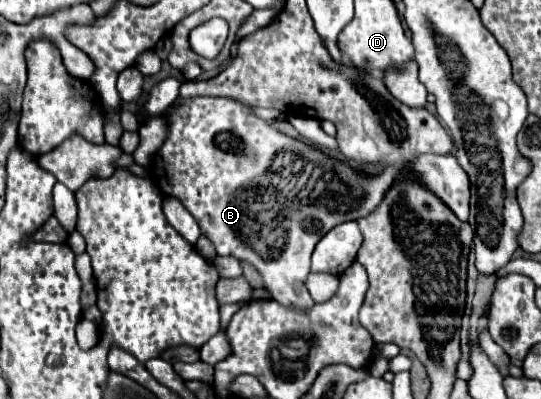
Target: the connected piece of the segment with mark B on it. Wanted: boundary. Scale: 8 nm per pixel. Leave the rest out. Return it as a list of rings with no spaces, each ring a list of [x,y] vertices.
[[[179,99],[175,101],[175,107],[163,111],[163,117],[167,121],[167,137],[149,165],[149,179],[163,195],[175,197],[183,203],[199,223],[201,233],[213,243],[217,255],[231,255],[255,265],[263,277],[263,289],[281,305],[299,309],[315,305],[305,287],[305,279],[309,275],[311,253],[317,241],[335,225],[357,221],[373,213],[381,197],[389,191],[389,185],[405,175],[421,181],[461,221],[467,221],[469,217],[469,177],[457,163],[455,155],[425,155],[413,161],[413,165],[401,165],[401,169],[389,165],[389,169],[369,175],[363,169],[353,169],[347,161],[329,157],[329,153],[321,153],[321,149],[279,133],[271,123],[259,119],[251,105],[235,99]]]

